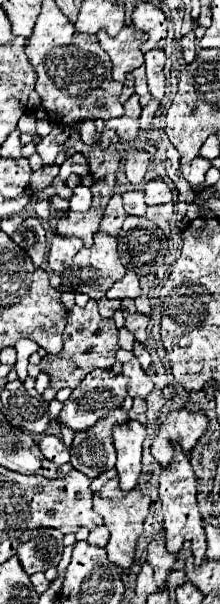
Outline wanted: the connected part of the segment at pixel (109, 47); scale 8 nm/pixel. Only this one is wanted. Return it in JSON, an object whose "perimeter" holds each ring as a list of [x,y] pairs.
{"perimeter":[[[123,27],[115,37],[109,37],[105,31],[97,33],[101,47],[107,51],[113,63],[113,79],[123,83],[125,73],[131,73],[133,69],[143,65],[143,53],[141,43],[147,39],[145,31],[131,27]]]}

